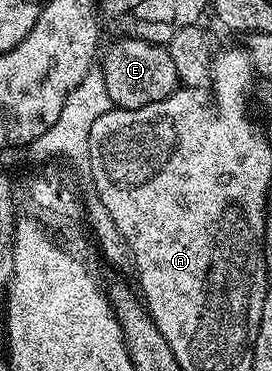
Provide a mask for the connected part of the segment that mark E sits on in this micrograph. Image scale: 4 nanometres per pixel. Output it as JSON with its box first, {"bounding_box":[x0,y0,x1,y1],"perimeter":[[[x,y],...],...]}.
{"bounding_box":[100,38,180,110],"perimeter":[[[118,38],[100,60],[100,71],[104,74],[104,86],[108,86],[108,98],[116,108],[140,110],[160,102],[178,91],[180,85],[176,65],[170,57],[169,47],[153,44],[137,38]]]}

